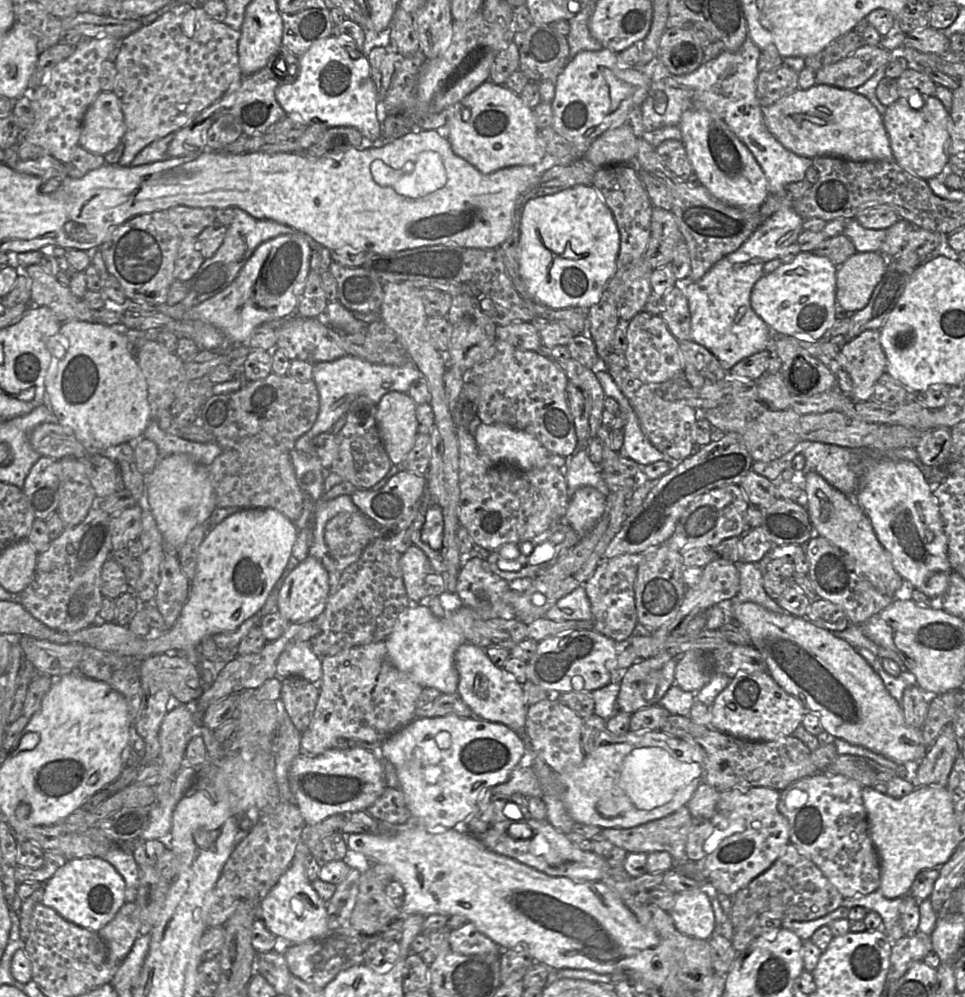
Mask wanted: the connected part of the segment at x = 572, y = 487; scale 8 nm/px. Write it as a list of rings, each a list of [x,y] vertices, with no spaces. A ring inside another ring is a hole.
[[[588,442],[578,443],[574,454],[566,459],[566,464],[561,470],[566,478],[569,499],[582,486],[594,487],[607,497],[611,491],[601,476],[601,469],[588,456]]]

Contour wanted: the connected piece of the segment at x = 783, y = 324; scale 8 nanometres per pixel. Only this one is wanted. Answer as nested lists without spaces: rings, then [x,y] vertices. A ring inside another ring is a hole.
[[[800,252],[794,260],[782,264],[770,274],[763,275],[753,286],[751,306],[755,313],[774,333],[795,337],[805,342],[816,342],[828,336],[829,328],[836,320],[836,279],[838,267],[828,258],[812,252]]]

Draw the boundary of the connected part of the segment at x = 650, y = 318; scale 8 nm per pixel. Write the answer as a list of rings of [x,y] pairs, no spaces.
[[[645,311],[638,313],[627,323],[628,346],[625,353],[627,370],[644,383],[663,383],[681,376],[684,360],[680,353],[679,341],[670,332],[661,316]]]

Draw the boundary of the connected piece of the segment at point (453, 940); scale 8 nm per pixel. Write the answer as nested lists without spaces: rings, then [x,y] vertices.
[[[472,922],[451,930],[449,934],[450,949],[463,955],[501,954],[502,948],[480,932]]]

